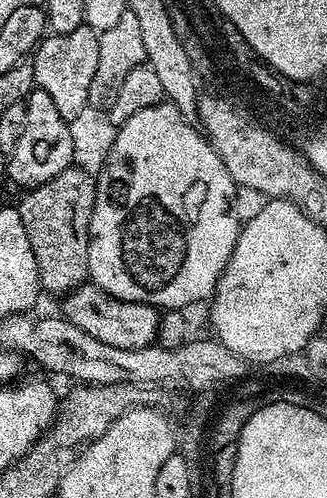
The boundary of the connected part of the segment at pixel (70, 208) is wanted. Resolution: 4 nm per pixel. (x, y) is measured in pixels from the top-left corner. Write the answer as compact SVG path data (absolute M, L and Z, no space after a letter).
M73 164L58 172L54 180L31 187L18 202L22 228L30 236L30 248L38 264L40 289L57 296L83 285L88 278L88 229L94 212L96 180L93 171L79 170L78 166Z

